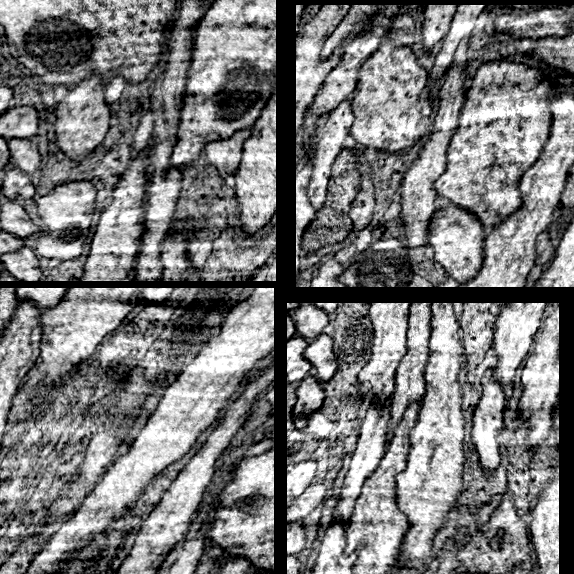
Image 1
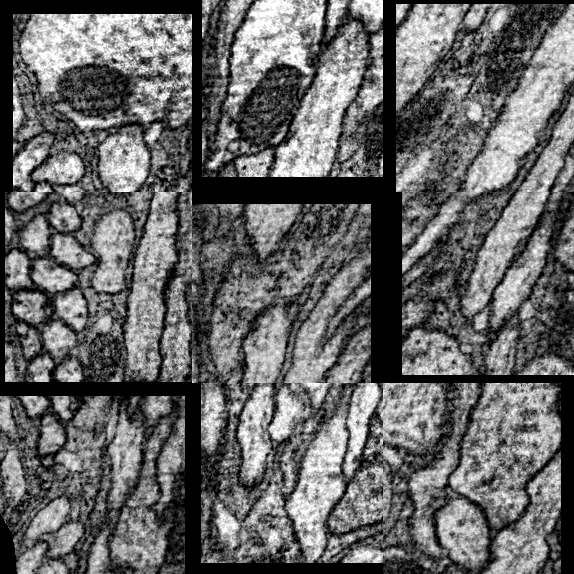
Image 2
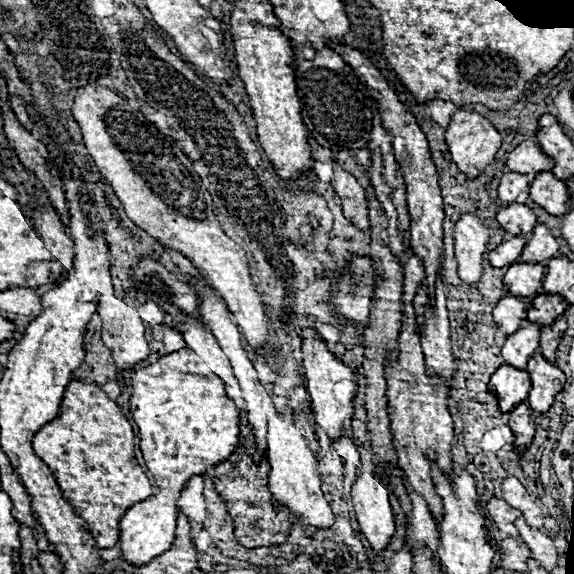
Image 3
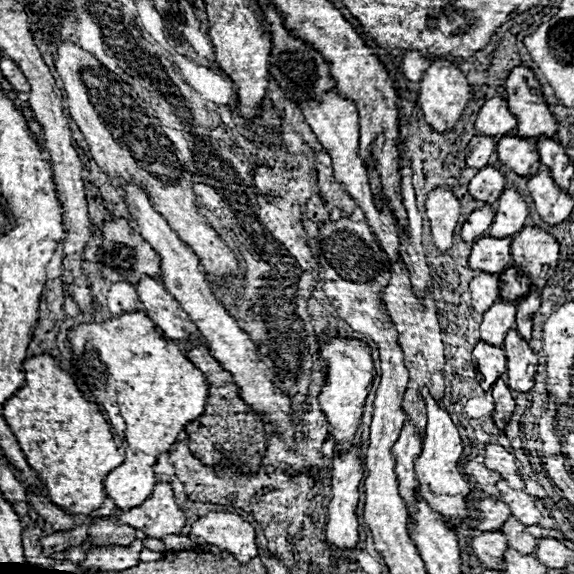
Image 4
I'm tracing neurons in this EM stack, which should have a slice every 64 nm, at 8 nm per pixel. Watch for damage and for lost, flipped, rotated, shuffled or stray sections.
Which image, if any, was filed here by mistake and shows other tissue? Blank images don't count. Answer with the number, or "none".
none

